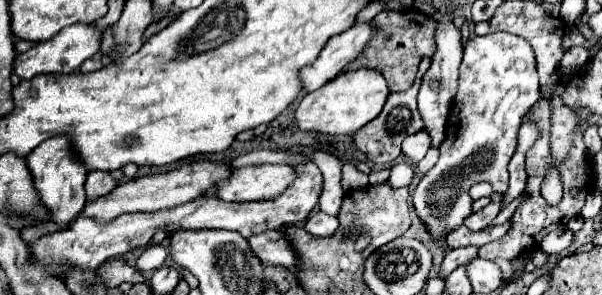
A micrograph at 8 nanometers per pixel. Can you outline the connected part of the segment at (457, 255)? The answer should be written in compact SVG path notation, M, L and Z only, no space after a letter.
M464 247L464 249L450 249L442 261L440 273L442 277L450 275L458 265L466 265L466 261L472 261L478 257L478 247Z

